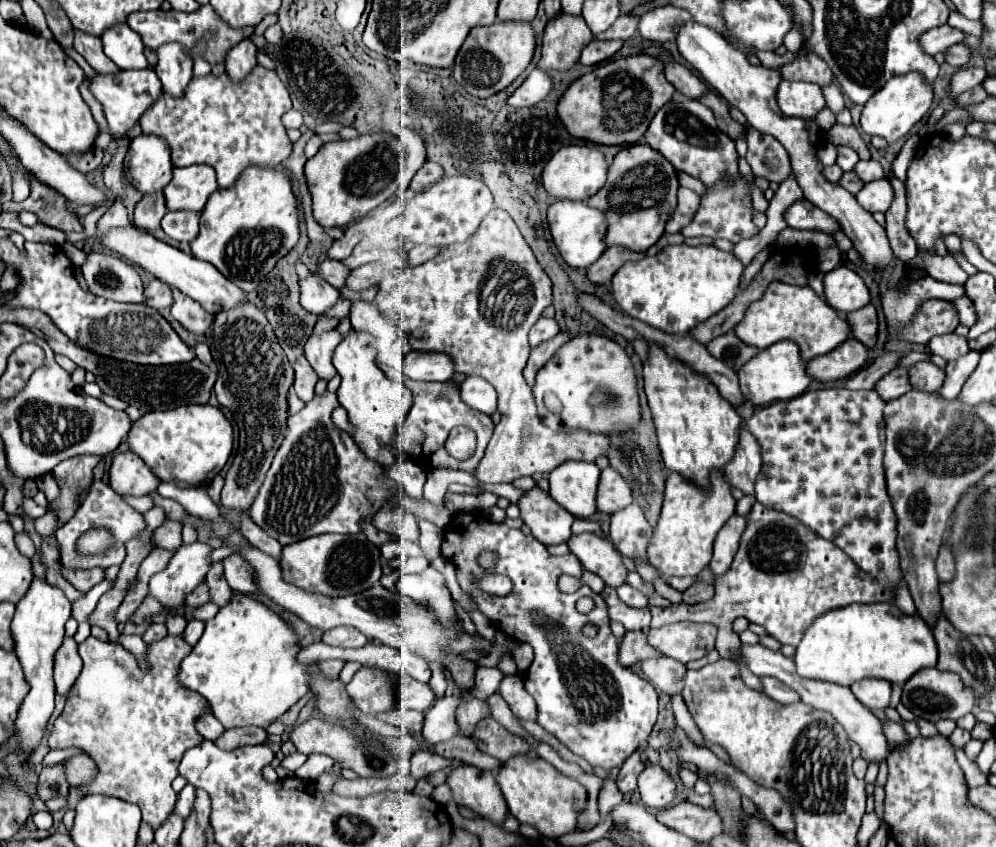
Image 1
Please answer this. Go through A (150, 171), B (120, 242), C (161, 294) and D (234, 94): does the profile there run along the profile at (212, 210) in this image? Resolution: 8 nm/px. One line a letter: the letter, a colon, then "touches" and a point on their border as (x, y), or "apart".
A: apart
B: touches (220, 272)
C: apart
D: touches (245, 169)

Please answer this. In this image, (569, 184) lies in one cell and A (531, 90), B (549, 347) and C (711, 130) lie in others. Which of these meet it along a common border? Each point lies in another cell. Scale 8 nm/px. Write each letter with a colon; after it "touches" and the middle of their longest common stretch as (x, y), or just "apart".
A: apart
B: apart
C: apart

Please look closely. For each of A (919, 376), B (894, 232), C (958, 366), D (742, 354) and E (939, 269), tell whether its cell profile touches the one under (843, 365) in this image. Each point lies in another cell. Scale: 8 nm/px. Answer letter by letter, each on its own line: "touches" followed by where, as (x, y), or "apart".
A: apart
B: apart
C: apart
D: apart
E: apart

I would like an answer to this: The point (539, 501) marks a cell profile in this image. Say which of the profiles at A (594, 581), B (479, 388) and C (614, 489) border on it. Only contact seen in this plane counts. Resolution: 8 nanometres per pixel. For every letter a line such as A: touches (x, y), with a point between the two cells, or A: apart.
A: apart
B: apart
C: apart

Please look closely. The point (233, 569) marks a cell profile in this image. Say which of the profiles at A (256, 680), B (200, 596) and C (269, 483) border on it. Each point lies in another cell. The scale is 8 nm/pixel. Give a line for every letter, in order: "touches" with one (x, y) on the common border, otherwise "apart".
A: touches (243, 592)
B: apart
C: apart

